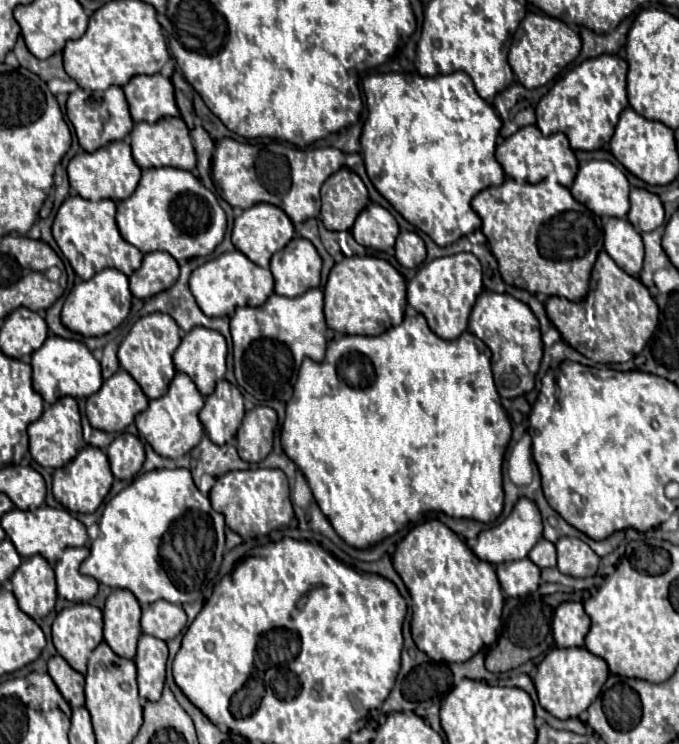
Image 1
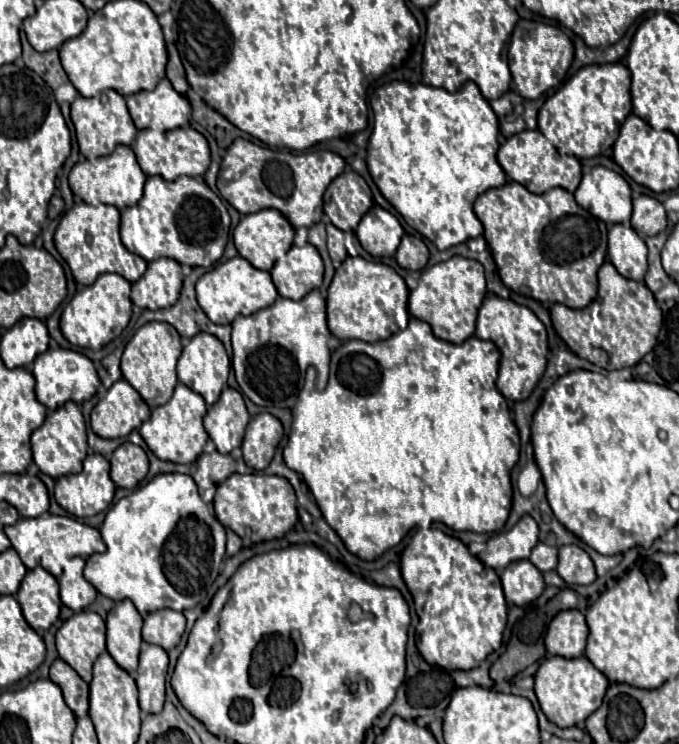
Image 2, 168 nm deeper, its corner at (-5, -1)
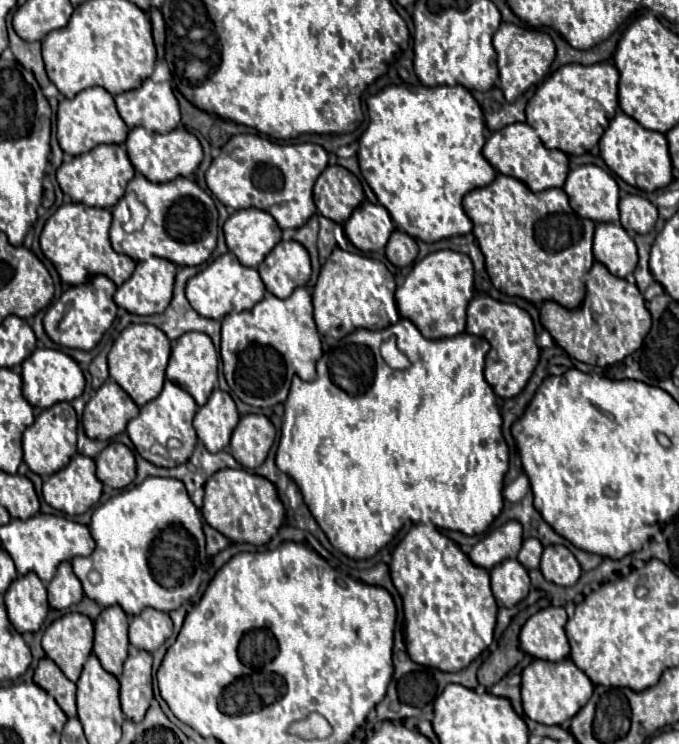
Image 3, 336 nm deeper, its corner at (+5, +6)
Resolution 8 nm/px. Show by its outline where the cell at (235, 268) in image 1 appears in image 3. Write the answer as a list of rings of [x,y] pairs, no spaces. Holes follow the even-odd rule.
[[[232,253],[220,255],[204,271],[194,275],[186,285],[186,297],[188,297],[190,305],[196,309],[198,315],[208,317],[208,319],[222,319],[224,315],[232,313],[232,311],[252,309],[252,305],[256,305],[264,297],[264,293],[266,293],[266,289],[264,289],[264,283],[260,279],[258,271],[252,267],[240,265],[236,255],[232,255]]]

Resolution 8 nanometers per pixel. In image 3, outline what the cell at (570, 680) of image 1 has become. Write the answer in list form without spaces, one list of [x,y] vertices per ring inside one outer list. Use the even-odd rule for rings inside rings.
[[[536,659],[522,671],[520,691],[522,691],[522,707],[528,719],[542,725],[564,725],[588,703],[594,685],[586,677],[586,673],[580,671],[570,659],[558,663]]]

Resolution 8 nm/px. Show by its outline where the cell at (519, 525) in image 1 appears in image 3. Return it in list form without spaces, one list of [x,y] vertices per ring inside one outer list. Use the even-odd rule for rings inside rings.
[[[508,521],[506,525],[492,529],[484,539],[480,539],[472,547],[468,557],[474,565],[480,565],[490,571],[508,557],[516,559],[520,547],[522,547],[522,525],[518,521]]]

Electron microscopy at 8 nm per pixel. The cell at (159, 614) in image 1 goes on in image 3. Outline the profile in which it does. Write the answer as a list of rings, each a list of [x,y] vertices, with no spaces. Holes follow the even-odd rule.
[[[144,609],[140,615],[130,617],[130,643],[136,649],[144,649],[148,653],[156,651],[168,637],[172,635],[172,619],[168,617],[168,613],[158,611],[158,609]]]

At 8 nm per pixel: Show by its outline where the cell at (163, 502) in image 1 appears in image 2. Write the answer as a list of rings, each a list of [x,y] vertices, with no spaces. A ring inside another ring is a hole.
[[[170,472],[158,474],[148,484],[136,488],[122,500],[118,500],[106,514],[102,526],[102,540],[106,544],[104,554],[92,554],[86,560],[84,578],[104,596],[112,600],[130,598],[138,612],[156,612],[162,608],[186,610],[194,608],[208,594],[208,588],[220,574],[220,564],[226,554],[226,532],[210,506],[200,498],[196,482],[188,474]]]

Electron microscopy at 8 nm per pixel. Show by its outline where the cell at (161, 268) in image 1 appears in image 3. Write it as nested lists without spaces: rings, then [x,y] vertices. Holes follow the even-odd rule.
[[[150,257],[136,265],[132,277],[118,287],[114,301],[118,307],[134,315],[164,313],[172,299],[174,277],[174,263],[162,257]]]

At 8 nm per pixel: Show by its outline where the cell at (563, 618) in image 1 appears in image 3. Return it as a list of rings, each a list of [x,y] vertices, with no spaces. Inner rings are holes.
[[[546,607],[534,613],[520,629],[522,653],[542,661],[562,661],[570,653],[570,645],[564,633],[566,625],[564,607]]]

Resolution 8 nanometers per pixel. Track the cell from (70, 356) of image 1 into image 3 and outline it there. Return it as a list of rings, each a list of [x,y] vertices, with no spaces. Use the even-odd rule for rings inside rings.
[[[36,349],[24,363],[22,363],[22,381],[24,381],[24,397],[30,405],[48,409],[60,401],[72,401],[82,395],[84,391],[84,375],[74,359],[58,349]]]

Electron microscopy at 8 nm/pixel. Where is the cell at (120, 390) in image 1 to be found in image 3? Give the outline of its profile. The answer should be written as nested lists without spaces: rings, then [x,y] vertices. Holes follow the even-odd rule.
[[[108,379],[96,395],[86,403],[82,425],[90,439],[112,439],[122,433],[132,417],[138,415],[136,403],[112,379]]]

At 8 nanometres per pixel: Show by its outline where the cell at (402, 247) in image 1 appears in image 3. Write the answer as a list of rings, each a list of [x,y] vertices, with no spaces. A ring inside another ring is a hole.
[[[394,231],[392,237],[388,239],[388,245],[386,245],[386,257],[392,265],[396,267],[406,267],[406,265],[412,265],[414,259],[418,255],[418,245],[416,241],[402,233],[402,231]]]

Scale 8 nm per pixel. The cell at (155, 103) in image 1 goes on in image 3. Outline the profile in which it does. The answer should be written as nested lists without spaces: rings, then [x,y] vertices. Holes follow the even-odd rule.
[[[146,79],[142,87],[120,93],[114,101],[120,117],[130,129],[144,127],[156,133],[168,133],[168,129],[176,129],[180,123],[178,101],[168,81],[154,83]]]

